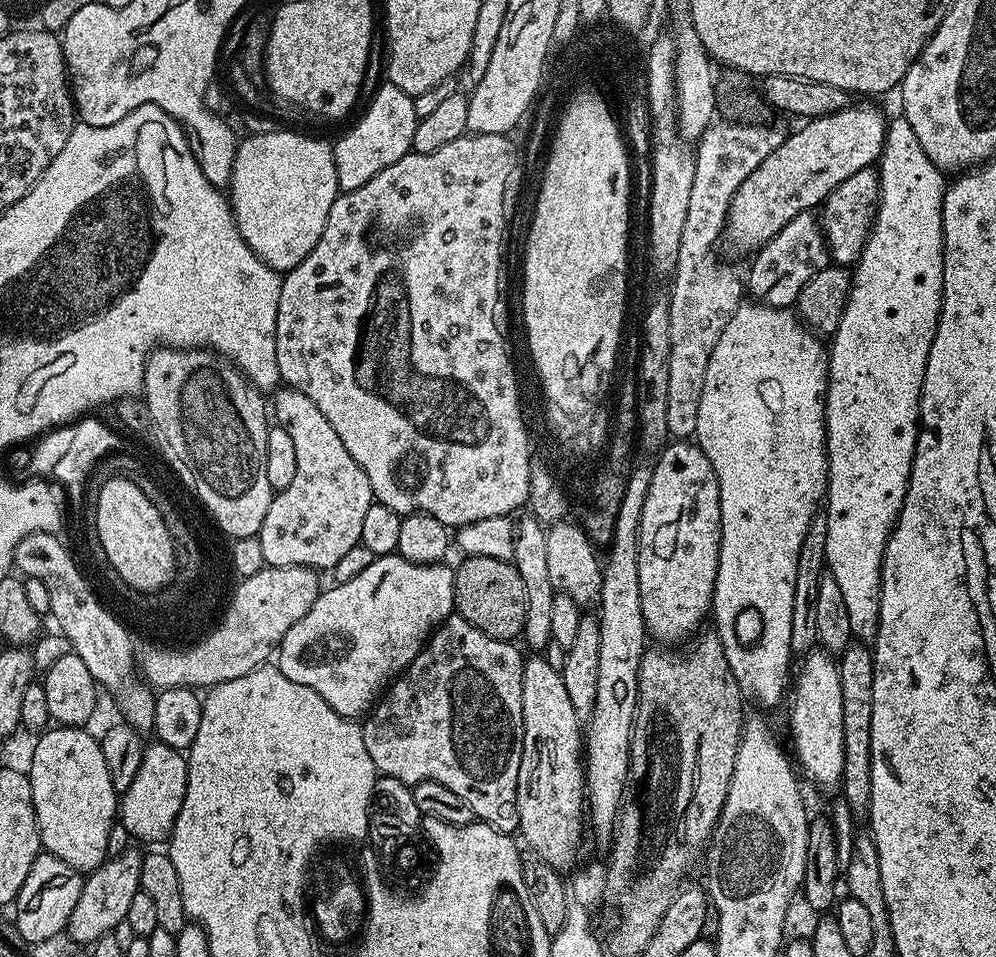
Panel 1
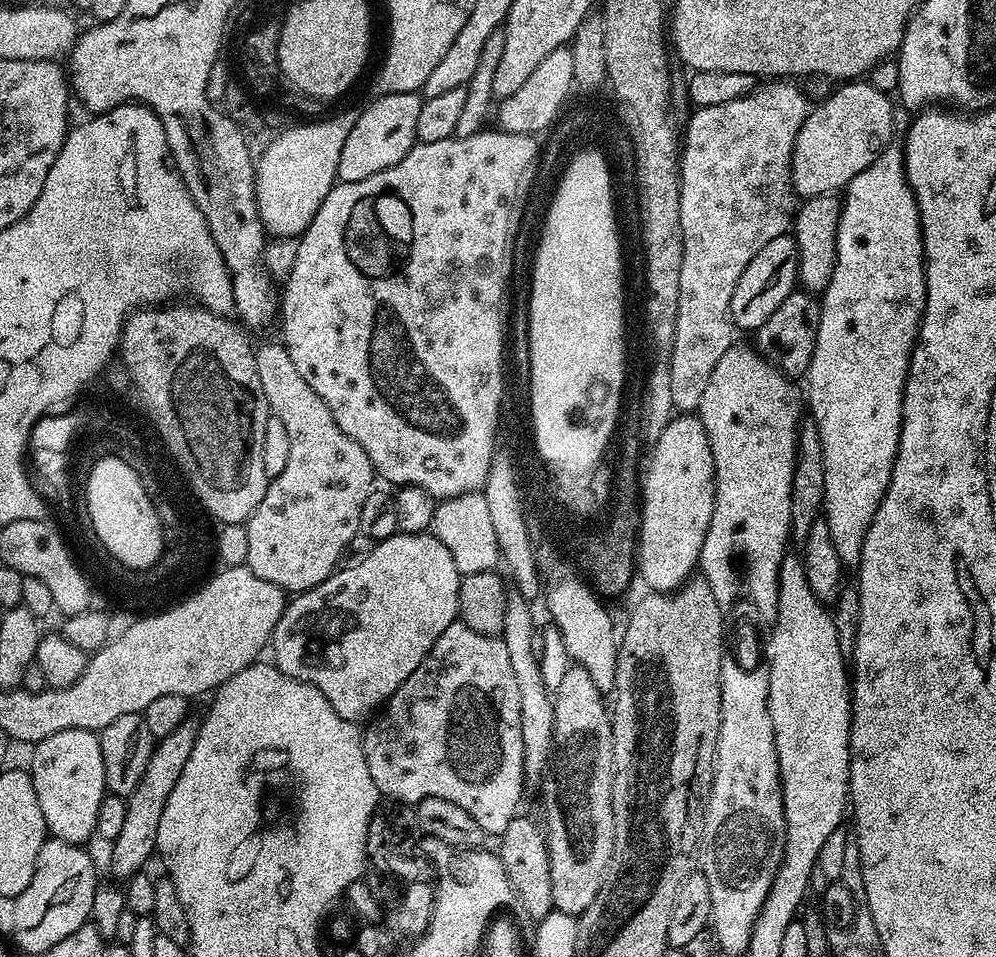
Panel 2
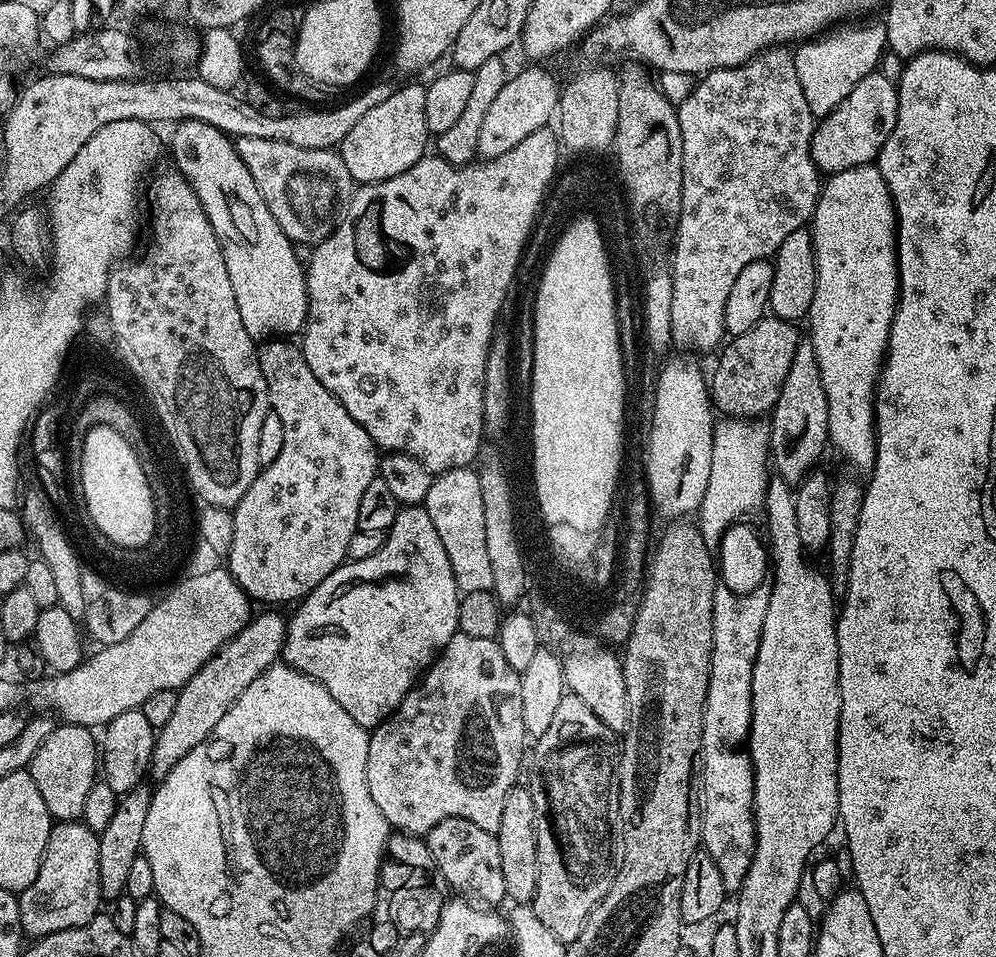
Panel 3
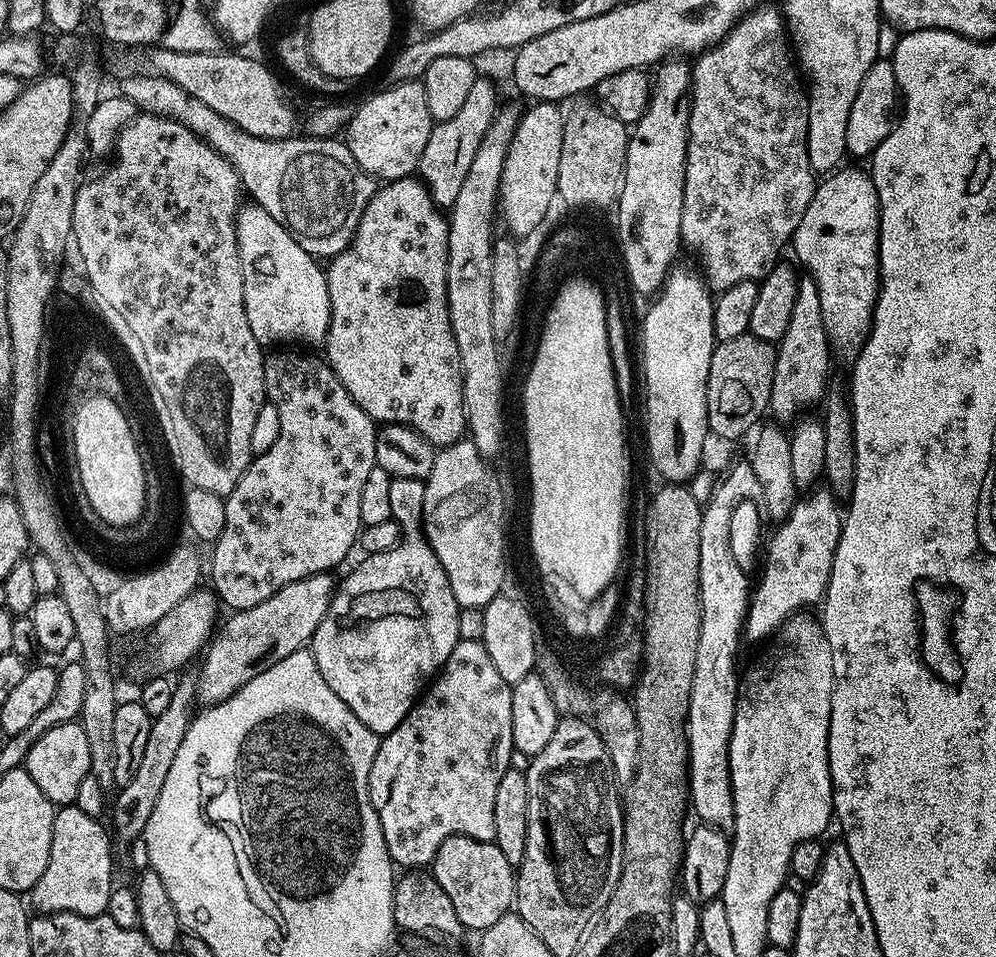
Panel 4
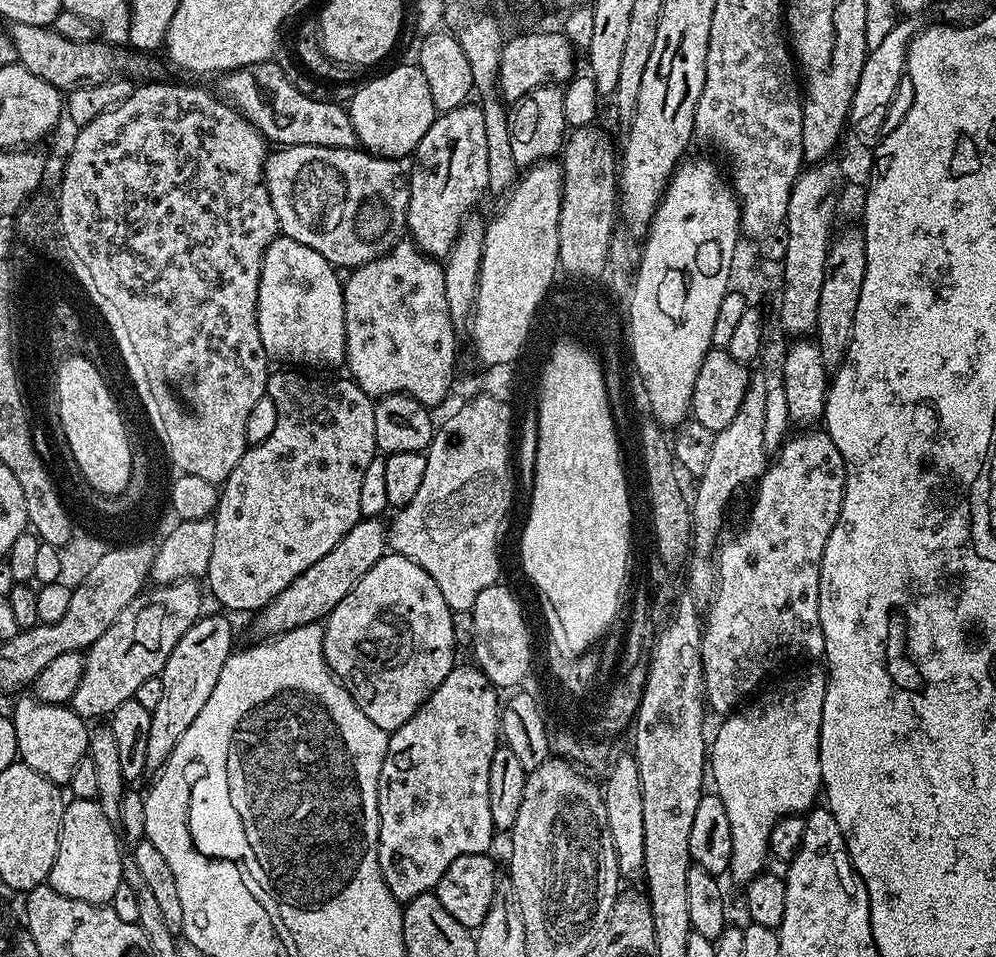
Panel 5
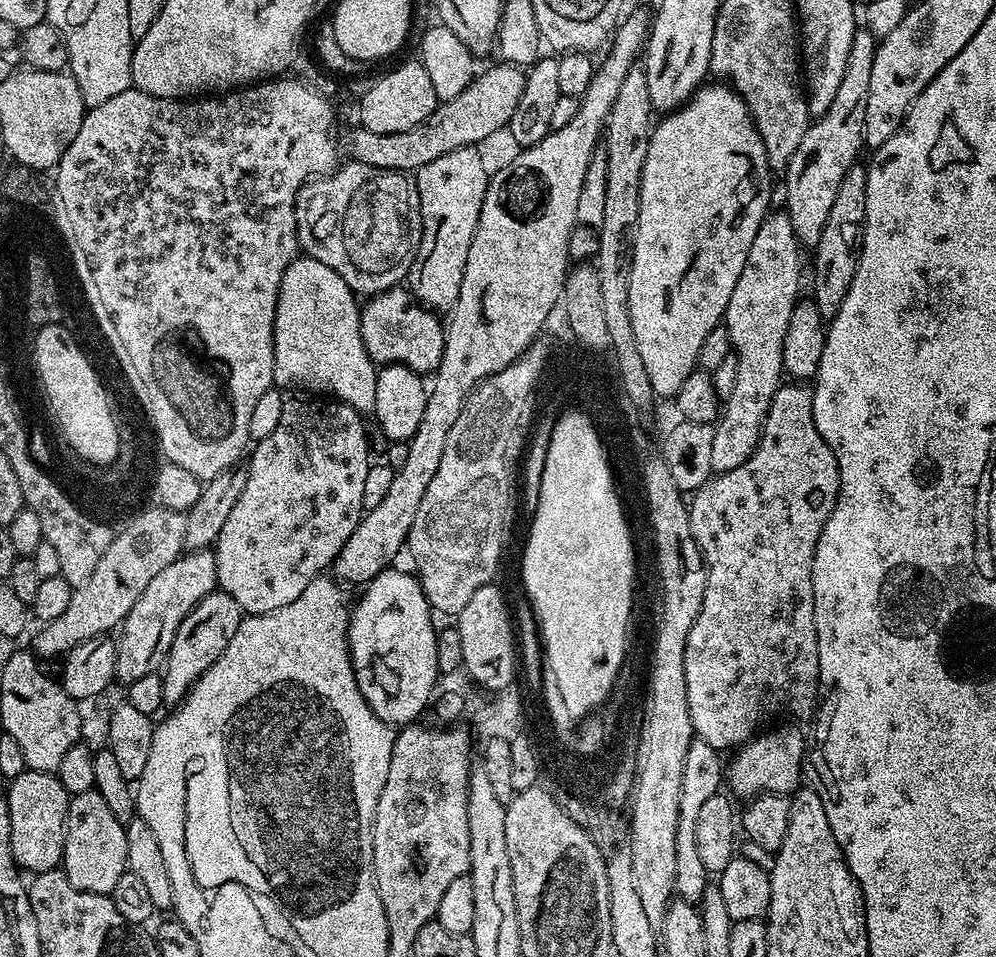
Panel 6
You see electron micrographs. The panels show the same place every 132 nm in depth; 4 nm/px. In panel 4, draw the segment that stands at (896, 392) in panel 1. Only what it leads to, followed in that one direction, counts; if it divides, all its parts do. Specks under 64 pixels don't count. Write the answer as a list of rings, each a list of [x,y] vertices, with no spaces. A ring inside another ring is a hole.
[[[845,167],[821,179],[794,230],[790,248],[810,269],[822,302],[822,318],[837,336],[861,343],[872,325],[876,293],[880,290],[880,207],[867,171]]]

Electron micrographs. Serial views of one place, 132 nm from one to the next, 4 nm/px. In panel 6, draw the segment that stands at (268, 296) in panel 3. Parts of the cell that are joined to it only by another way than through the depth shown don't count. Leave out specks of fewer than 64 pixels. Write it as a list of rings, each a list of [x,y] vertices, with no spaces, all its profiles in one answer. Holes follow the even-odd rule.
[[[298,258],[293,261],[291,267],[285,272],[283,282],[280,288],[279,298],[276,307],[276,330],[272,337],[274,338],[274,378],[273,385],[277,389],[285,390],[284,388],[305,388],[305,393],[320,394],[316,392],[325,392],[325,397],[335,398],[339,403],[348,405],[353,412],[357,414],[371,413],[376,406],[376,373],[378,371],[377,365],[368,357],[366,346],[362,342],[360,334],[360,310],[361,305],[358,301],[357,293],[352,291],[350,286],[346,286],[346,282],[338,274],[334,274],[334,270],[330,270],[330,266],[326,266],[322,262],[311,258]]]

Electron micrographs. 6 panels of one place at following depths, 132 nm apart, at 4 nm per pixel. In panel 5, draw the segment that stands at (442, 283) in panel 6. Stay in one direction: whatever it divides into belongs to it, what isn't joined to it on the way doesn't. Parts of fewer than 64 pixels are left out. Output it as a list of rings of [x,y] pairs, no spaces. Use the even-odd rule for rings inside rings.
[[[465,106],[463,108],[455,108],[453,112],[445,112],[437,115],[436,121],[430,126],[430,130],[426,130],[426,134],[422,138],[422,142],[418,142],[414,153],[416,165],[412,168],[412,176],[408,180],[408,222],[406,225],[407,231],[412,231],[412,236],[415,247],[419,249],[423,255],[429,258],[447,258],[452,252],[453,246],[461,239],[460,223],[464,220],[464,215],[475,206],[480,200],[480,195],[485,195],[488,192],[488,151],[486,150],[486,126],[484,125],[484,110],[479,108],[472,108],[473,106]]]

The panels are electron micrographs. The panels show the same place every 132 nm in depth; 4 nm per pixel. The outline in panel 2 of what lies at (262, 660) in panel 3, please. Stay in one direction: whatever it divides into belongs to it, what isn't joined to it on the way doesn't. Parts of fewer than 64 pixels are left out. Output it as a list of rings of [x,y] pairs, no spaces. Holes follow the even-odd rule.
[[[189,718],[180,723],[178,730],[173,730],[155,741],[150,762],[146,762],[146,770],[142,773],[138,786],[134,786],[134,790],[126,798],[128,809],[126,818],[122,821],[122,831],[110,844],[114,875],[129,878],[139,873],[151,856],[153,859],[158,838],[158,822],[162,822],[162,810],[166,810],[166,798],[170,798],[174,782],[182,778],[182,769],[186,767],[186,758],[190,758],[190,750],[194,750],[199,729],[200,720]]]

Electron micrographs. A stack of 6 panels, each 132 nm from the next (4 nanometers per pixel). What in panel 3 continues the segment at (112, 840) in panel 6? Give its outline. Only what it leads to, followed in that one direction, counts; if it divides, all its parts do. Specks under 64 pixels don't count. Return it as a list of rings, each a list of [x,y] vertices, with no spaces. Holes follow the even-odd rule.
[[[61,820],[53,823],[50,830],[50,838],[46,838],[46,850],[44,857],[40,863],[38,870],[38,878],[34,878],[34,882],[30,882],[30,886],[26,886],[24,892],[19,893],[18,899],[20,901],[20,926],[23,935],[28,938],[39,938],[46,934],[54,934],[58,930],[70,930],[82,926],[86,922],[90,922],[101,911],[100,904],[102,905],[102,897],[100,894],[100,879],[98,878],[98,846],[100,845],[100,838],[97,832],[90,830],[80,820]]]

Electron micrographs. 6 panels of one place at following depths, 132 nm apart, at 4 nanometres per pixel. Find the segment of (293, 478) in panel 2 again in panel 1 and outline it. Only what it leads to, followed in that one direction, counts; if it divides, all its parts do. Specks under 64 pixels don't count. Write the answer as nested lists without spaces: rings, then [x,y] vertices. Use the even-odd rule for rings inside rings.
[[[280,386],[275,389],[276,397],[270,400],[270,412],[275,423],[294,442],[294,455],[298,461],[298,467],[291,480],[290,486],[275,493],[270,502],[270,510],[266,510],[266,518],[262,518],[259,538],[262,542],[262,558],[265,565],[270,568],[282,566],[302,566],[303,568],[315,568],[317,570],[335,569],[337,562],[344,557],[354,546],[360,543],[362,538],[362,521],[366,510],[374,503],[370,490],[370,478],[366,478],[366,470],[350,458],[350,450],[346,450],[342,438],[334,431],[334,426],[326,422],[322,410],[306,398],[296,388]]]

